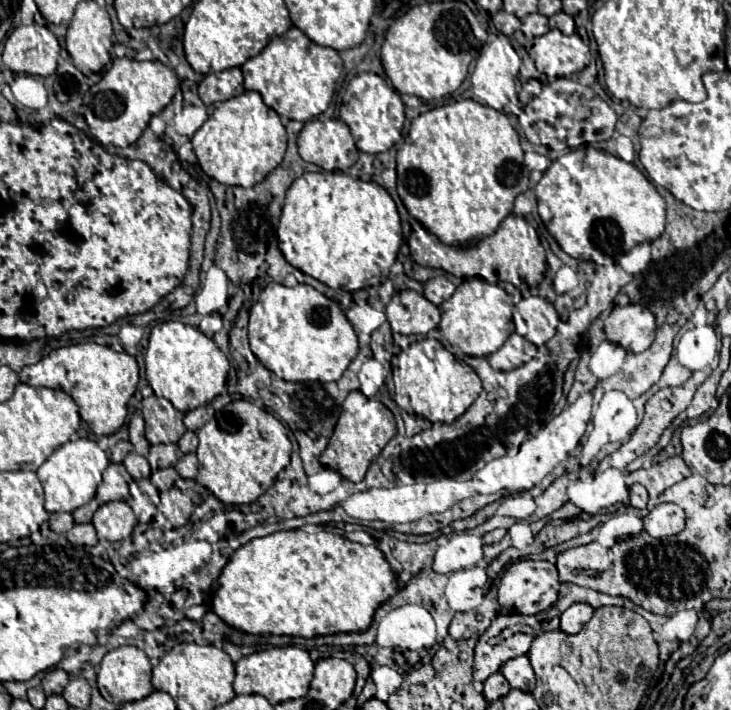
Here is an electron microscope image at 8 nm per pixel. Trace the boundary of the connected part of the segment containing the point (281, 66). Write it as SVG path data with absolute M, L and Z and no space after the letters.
M292 26L284 36L272 40L258 56L242 66L244 88L260 92L264 104L280 116L308 122L328 108L340 76L340 66L344 64L334 48L314 44L302 30Z

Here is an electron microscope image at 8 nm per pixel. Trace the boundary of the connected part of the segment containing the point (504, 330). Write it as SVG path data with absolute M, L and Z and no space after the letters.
M480 278L464 280L456 288L454 296L440 306L442 322L438 328L444 337L443 342L448 343L450 348L458 346L463 354L468 356L490 356L514 332L512 308L514 304L510 302L510 296L498 284L489 283Z

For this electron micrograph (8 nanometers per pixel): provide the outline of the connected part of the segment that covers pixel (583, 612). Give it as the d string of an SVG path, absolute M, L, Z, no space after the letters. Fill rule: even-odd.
M572 604L560 614L560 630L566 634L578 634L582 626L592 618L594 608L588 604Z

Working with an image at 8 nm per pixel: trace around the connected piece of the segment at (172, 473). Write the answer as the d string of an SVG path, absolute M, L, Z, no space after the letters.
M162 468L154 471L154 474L151 474L150 480L152 484L158 488L158 490L168 490L174 486L178 478L178 472L175 468Z

